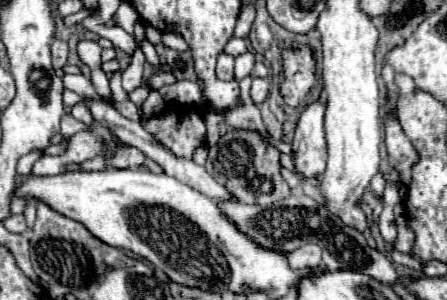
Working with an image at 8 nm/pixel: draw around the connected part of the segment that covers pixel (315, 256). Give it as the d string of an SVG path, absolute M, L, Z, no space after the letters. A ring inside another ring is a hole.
M303 245L289 253L289 265L293 269L305 269L305 267L317 267L321 265L321 247L319 245Z

